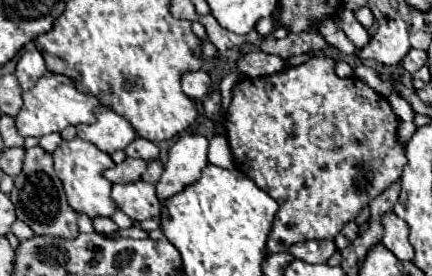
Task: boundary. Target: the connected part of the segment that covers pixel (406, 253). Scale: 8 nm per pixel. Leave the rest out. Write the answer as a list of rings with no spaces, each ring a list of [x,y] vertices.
[[[388,212],[382,216],[382,226],[384,226],[384,238],[382,244],[398,258],[398,260],[412,260],[414,250],[408,242],[408,226],[398,218],[394,212]]]

